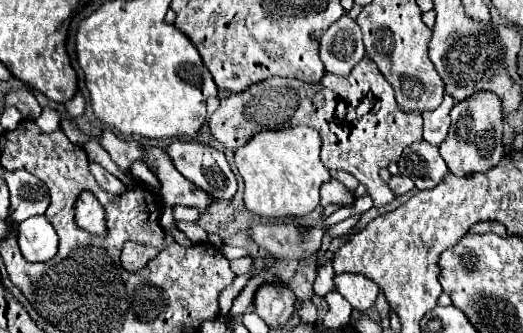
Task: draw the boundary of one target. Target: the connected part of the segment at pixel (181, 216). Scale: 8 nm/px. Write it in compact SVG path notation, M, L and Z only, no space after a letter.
M174 206L174 220L186 220L186 222L196 222L198 210L188 208L188 206Z

